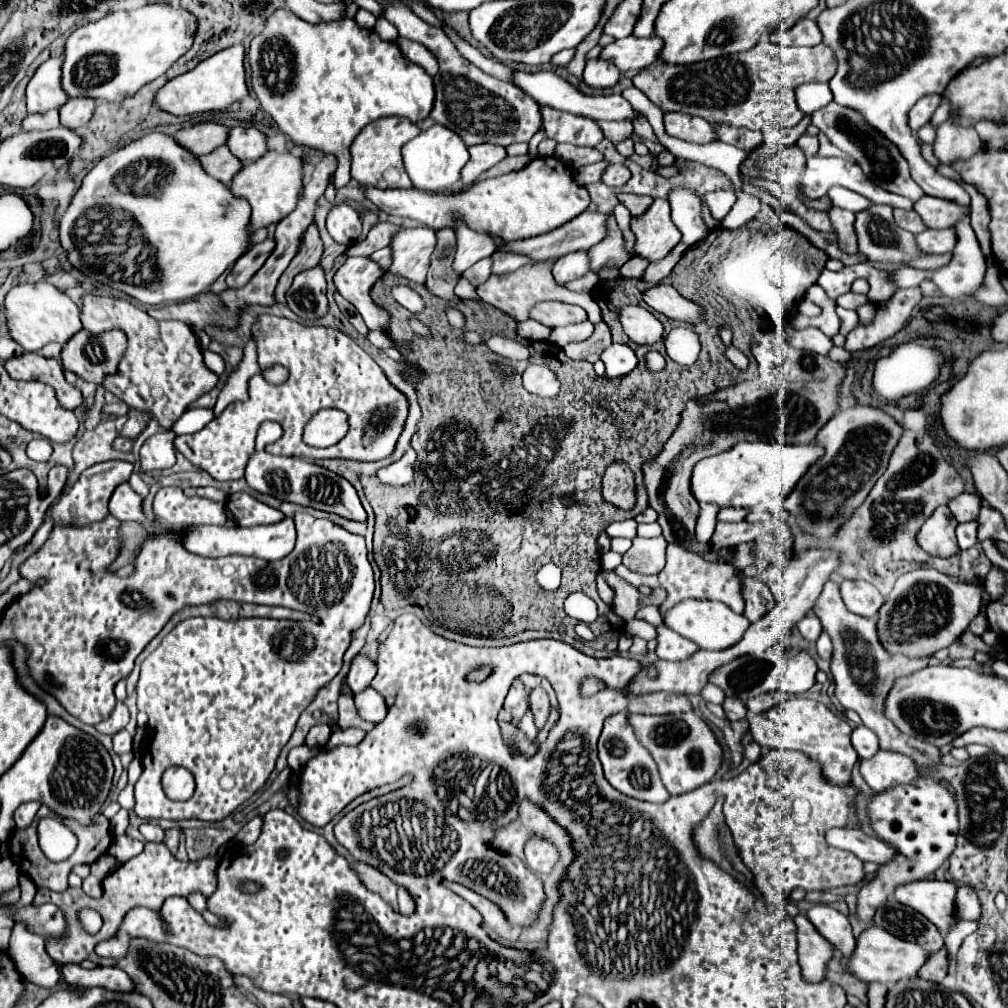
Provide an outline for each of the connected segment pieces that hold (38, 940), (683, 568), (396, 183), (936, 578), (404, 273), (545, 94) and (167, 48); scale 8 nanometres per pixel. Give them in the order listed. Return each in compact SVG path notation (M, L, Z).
M24 923L14 925L8 953L14 957L16 969L24 973L24 977L42 987L54 987L58 981L56 963L48 957L44 949L44 939L40 935L32 935Z
M668 545L666 549L666 567L656 573L656 575L638 575L632 573L630 569L626 569L620 564L614 569L616 575L621 577L630 585L636 588L648 586L664 587L668 591L668 599L662 603L660 613L664 615L664 611L668 611L672 605L678 605L684 599L714 599L714 601L722 601L724 605L728 605L734 613L742 613L744 611L744 597L742 597L742 581L738 577L738 569L730 563L710 563L704 561L702 557L686 551L680 545Z
M382 117L368 127L362 129L362 133L356 137L356 141L350 147L352 153L352 177L366 187L380 187L380 189L408 189L412 187L404 163L402 163L402 145L410 141L414 135L418 135L418 125L408 121L406 117Z
M916 569L902 575L878 611L876 633L880 637L880 643L884 645L884 649L888 649L888 653L904 653L906 657L920 659L932 657L936 651L950 647L960 639L960 633L964 633L970 621L978 615L982 607L982 585L984 585L982 577L974 581L958 581L936 569Z
M404 227L392 235L392 241L388 247L392 249L392 263L386 269L386 273L404 277L412 283L426 283L430 255L436 247L436 233L432 229L428 229L428 227Z
M512 71L510 79L516 87L520 87L530 97L534 97L534 101L538 101L540 105L550 105L554 109L568 111L568 113L574 113L574 115L592 117L596 121L600 121L600 119L604 119L604 121L622 121L622 119L634 119L636 117L636 111L630 107L630 103L622 95L584 95L570 81L562 79L560 75L556 75L552 71L536 71L536 73Z
M150 3L132 11L112 11L96 23L78 27L66 41L66 55L62 65L62 87L68 97L92 97L100 101L124 101L140 91L146 83L164 75L176 59L180 59L194 41L196 17L182 7L170 3Z

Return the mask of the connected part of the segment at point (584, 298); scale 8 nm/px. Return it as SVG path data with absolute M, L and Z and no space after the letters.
M548 259L548 261L540 261L540 263L532 263L532 265L524 265L512 273L504 273L504 275L490 275L486 283L482 283L476 291L478 295L488 301L488 305L512 315L512 319L516 319L518 323L520 321L526 321L528 319L528 313L530 309L536 305L536 303L542 303L542 301L562 301L562 303L572 303L572 305L578 305L582 307L586 313L588 313L588 319L592 323L600 323L602 321L602 313L600 313L600 305L592 299L592 295L586 295L586 293L574 293L566 287L560 287L556 285L550 269L554 265L554 259Z

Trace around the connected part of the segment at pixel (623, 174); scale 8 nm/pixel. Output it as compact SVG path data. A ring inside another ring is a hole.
M618 163L618 165L608 165L602 173L602 183L608 187L620 187L630 179L630 171L626 165Z

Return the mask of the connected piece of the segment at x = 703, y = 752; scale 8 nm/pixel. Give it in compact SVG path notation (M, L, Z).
M694 711L678 715L630 715L640 743L658 763L660 777L670 795L682 795L710 783L722 765L722 747L712 729Z

